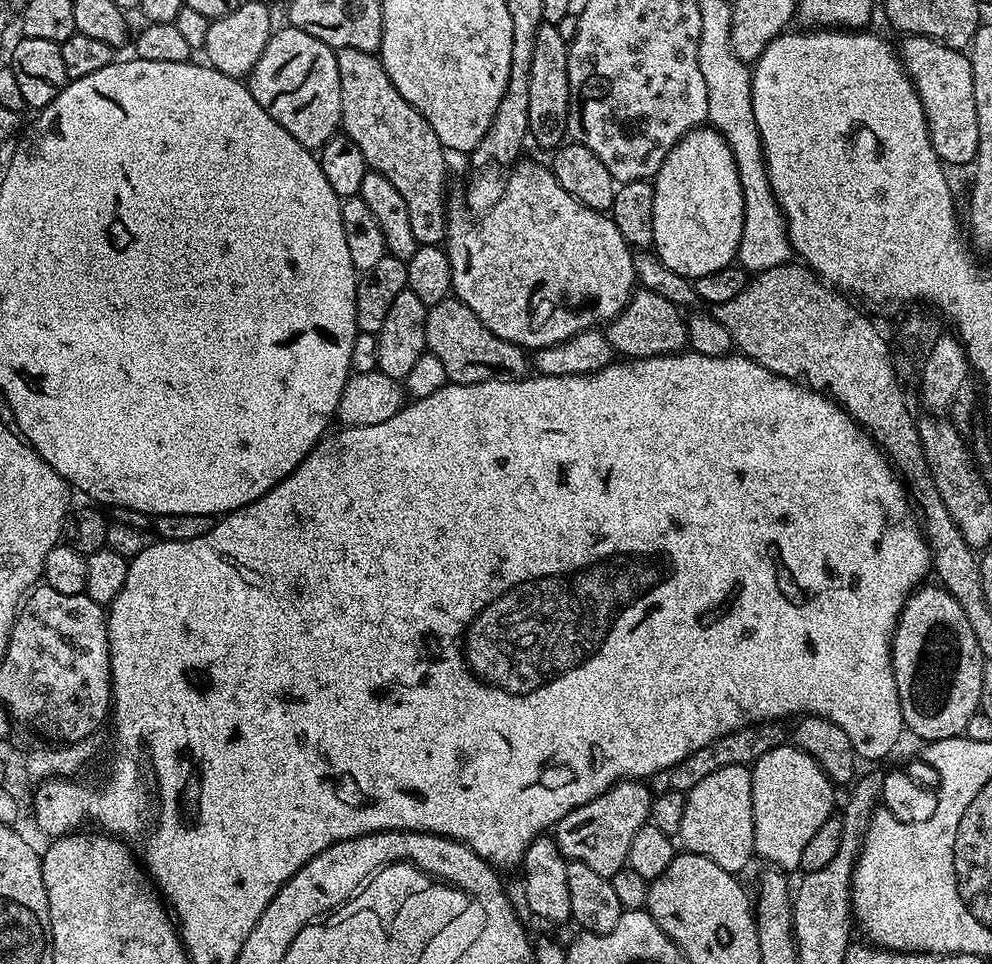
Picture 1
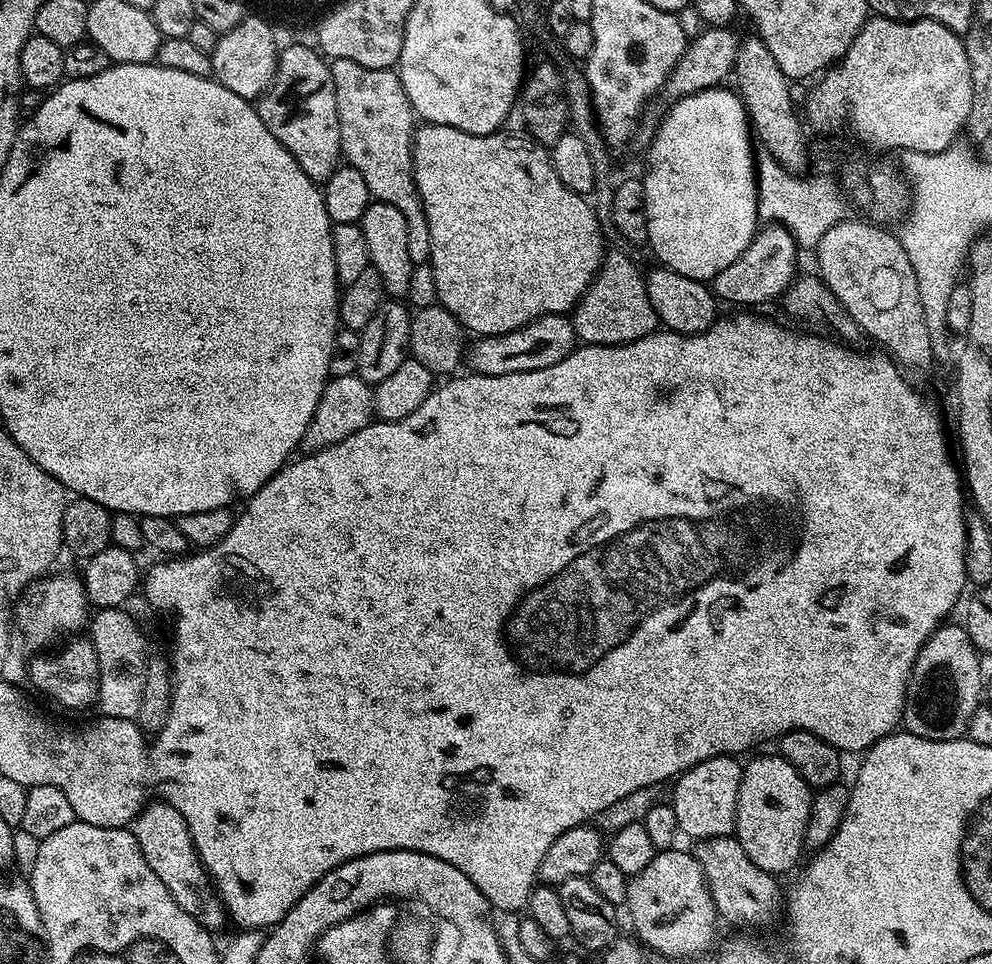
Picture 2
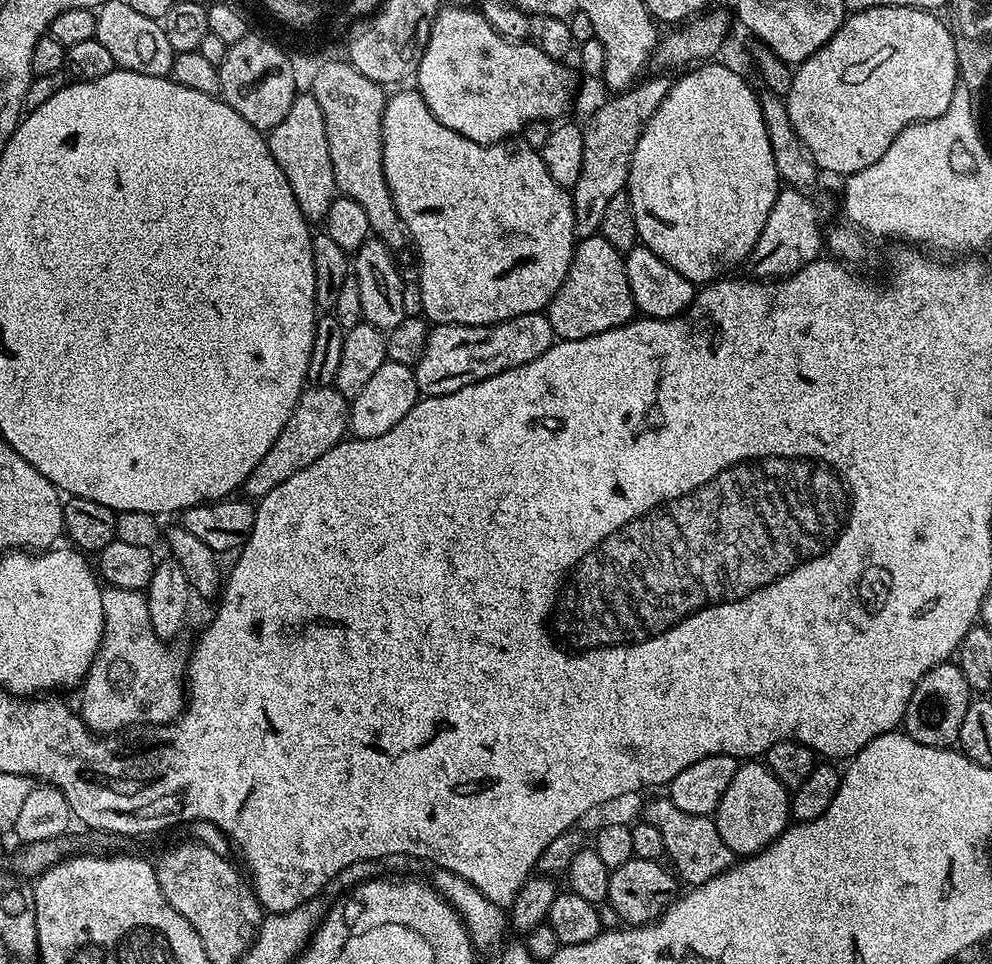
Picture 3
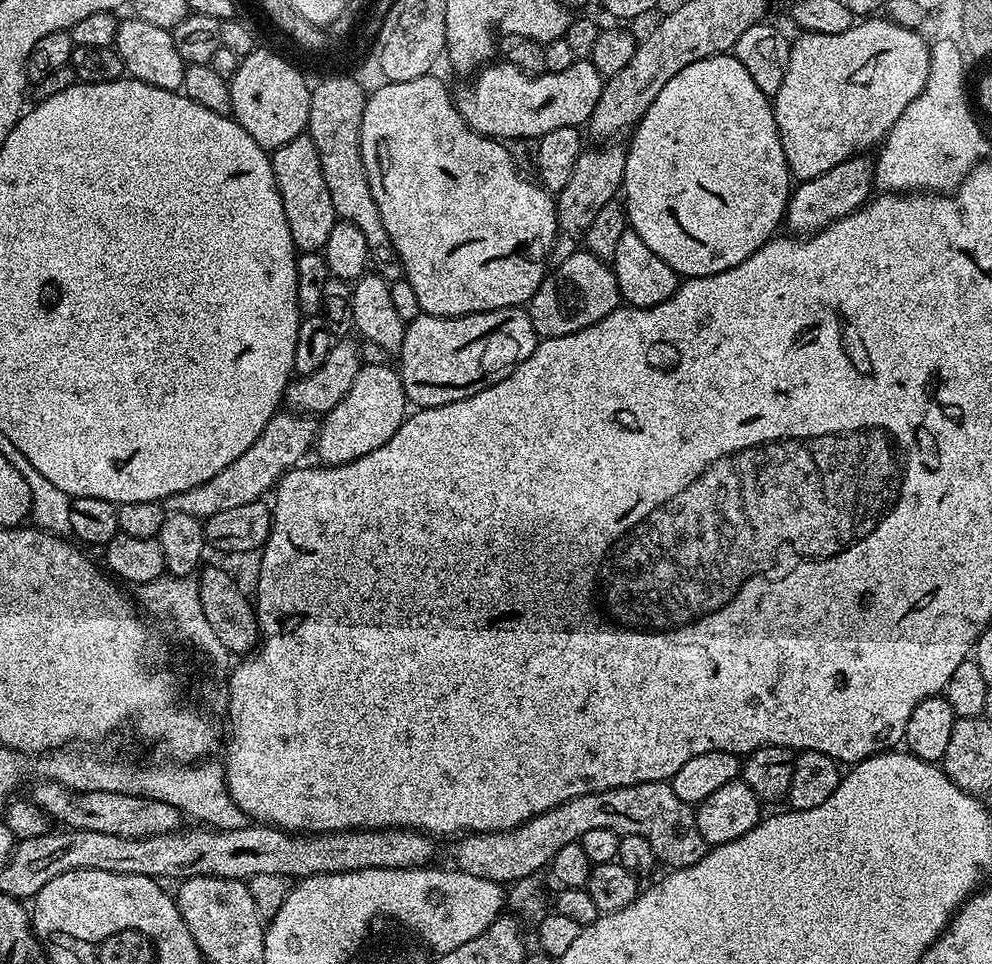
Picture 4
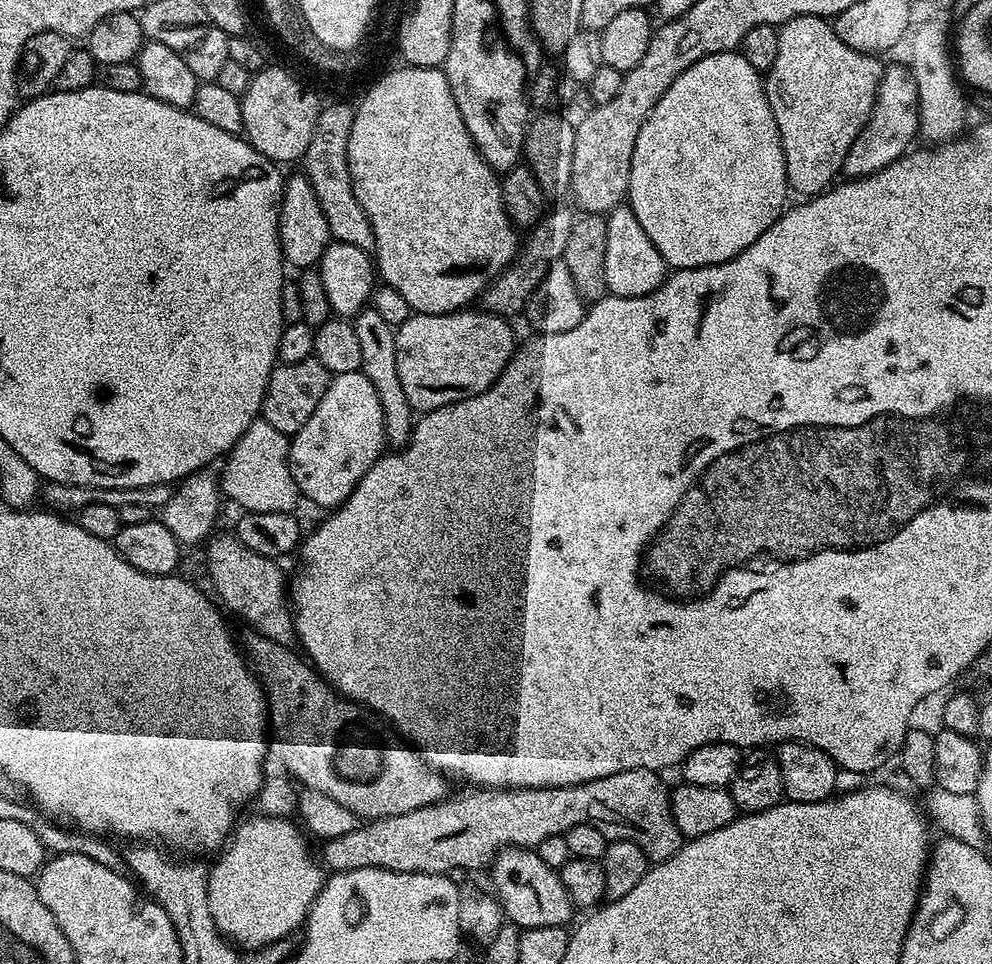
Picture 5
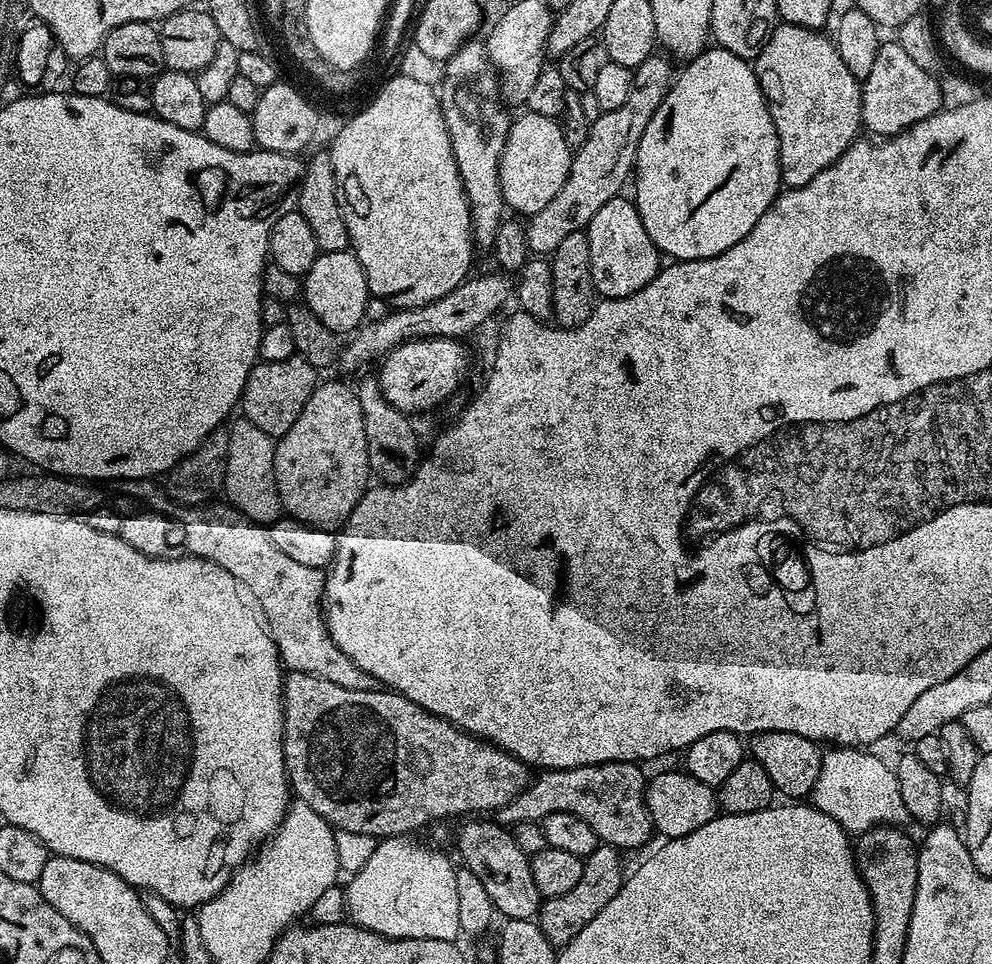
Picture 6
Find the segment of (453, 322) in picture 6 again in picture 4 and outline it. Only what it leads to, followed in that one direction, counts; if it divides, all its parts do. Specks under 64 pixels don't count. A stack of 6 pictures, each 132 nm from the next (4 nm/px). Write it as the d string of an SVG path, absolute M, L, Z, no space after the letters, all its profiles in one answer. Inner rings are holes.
M608 142L605 148L581 151L578 162L574 162L574 174L570 182L555 197L556 201L556 242L552 245L551 259L559 262L570 258L582 244L584 231L590 222L606 206L606 202L617 199L624 182L626 170L626 148L623 143Z

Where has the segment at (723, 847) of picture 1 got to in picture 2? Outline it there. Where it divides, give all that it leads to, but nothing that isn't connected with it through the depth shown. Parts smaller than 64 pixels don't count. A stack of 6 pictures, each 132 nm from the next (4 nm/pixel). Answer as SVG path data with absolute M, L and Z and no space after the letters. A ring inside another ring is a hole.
M735 755L706 758L706 762L698 762L698 766L676 777L670 803L683 835L693 836L693 841L699 842L735 833L738 790L744 773L741 761L736 760L739 759Z

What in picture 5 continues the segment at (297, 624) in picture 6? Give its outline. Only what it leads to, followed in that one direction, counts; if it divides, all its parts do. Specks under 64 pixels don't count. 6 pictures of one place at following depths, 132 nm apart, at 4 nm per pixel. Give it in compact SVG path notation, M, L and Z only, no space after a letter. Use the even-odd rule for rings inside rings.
M213 535L207 541L208 576L216 587L215 595L225 600L238 615L249 624L257 636L265 636L279 644L291 645L294 640L290 592L286 587L286 576L277 561L250 550L235 535Z

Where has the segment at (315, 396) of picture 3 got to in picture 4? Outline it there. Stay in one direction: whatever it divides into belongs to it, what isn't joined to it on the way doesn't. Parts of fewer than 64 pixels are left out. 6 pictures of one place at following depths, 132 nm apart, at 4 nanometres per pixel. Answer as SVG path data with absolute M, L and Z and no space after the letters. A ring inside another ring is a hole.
M291 410L277 411L262 434L258 434L254 446L250 446L242 458L234 458L226 470L218 470L218 474L202 482L202 486L190 486L190 490L182 490L182 494L170 494L170 498L162 501L165 513L190 514L195 520L203 522L221 510L231 510L237 506L246 506L246 502L264 500L267 492L269 495L288 471L297 467L307 452L309 455L313 451L317 431L317 421L311 415Z

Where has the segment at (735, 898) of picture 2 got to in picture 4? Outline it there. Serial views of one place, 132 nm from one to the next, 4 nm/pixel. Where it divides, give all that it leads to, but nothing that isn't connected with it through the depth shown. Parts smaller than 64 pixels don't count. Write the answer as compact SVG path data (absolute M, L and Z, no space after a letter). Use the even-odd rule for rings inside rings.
M655 780L601 792L587 792L530 818L525 824L505 828L502 832L461 835L455 841L454 864L459 871L508 886L527 876L537 875L541 871L539 868L547 869L554 854L558 854L562 846L577 843L586 830L614 830L621 837L638 834L638 838L646 838L646 842L650 842L650 850L654 850L657 861L661 865L669 864L667 867L672 870L697 864L706 851L693 805L682 802L682 798L674 794L671 783Z

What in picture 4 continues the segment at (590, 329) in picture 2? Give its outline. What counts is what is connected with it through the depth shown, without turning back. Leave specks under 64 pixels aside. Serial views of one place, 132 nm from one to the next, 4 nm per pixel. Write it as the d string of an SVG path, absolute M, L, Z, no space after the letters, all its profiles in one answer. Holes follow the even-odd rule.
M577 250L570 254L570 258L559 261L545 275L538 290L528 301L526 311L537 337L562 338L566 334L586 330L586 326L594 326L594 322L606 318L606 314L621 307L621 304L611 263L600 260L590 251Z

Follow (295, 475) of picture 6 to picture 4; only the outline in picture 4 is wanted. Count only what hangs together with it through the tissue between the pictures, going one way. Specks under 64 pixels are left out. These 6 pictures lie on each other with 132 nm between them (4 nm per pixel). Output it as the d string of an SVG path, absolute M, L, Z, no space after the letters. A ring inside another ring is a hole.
M364 364L358 370L358 378L354 378L354 386L350 386L350 394L319 421L314 456L320 459L317 461L321 465L349 464L354 458L362 458L362 454L370 454L378 450L382 442L394 438L406 419L404 408L407 409L409 403L400 373L390 364Z

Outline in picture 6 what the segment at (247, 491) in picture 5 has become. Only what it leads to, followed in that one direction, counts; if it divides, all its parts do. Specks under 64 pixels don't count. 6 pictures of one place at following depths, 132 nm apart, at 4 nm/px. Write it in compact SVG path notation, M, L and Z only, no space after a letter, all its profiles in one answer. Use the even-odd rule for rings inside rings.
M243 416L236 419L231 421L233 424L227 429L229 449L222 490L227 496L225 499L248 520L267 526L281 519L283 513L273 470L275 439Z

